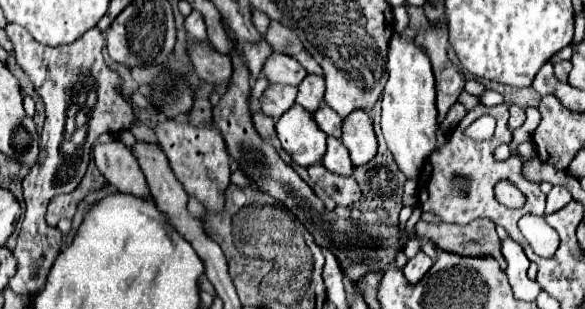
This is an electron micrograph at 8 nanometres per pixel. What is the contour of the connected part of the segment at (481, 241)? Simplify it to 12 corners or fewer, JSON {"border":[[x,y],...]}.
{"border":[[418,221],[418,239],[456,255],[492,255],[500,267],[496,225],[464,227]]}

